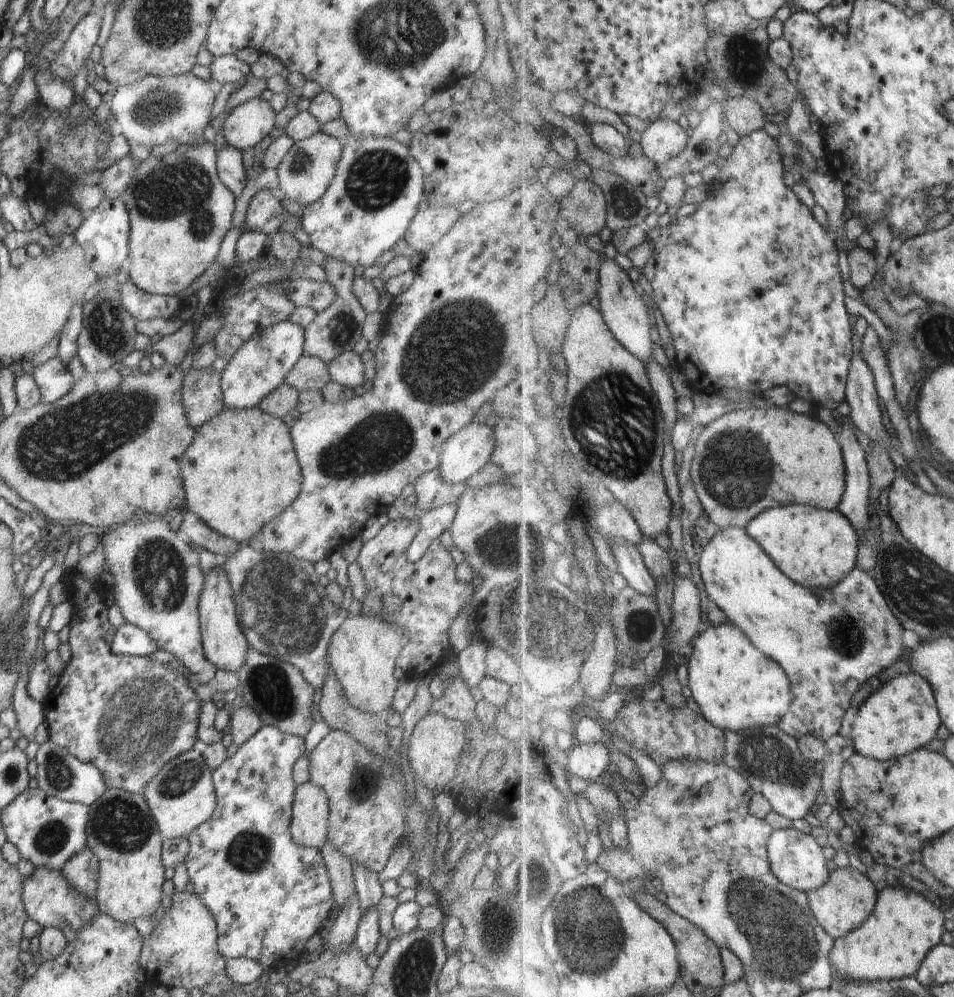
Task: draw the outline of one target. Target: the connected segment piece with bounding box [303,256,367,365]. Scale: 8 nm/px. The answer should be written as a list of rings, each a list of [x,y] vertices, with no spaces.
[[[326,256],[320,266],[326,273],[326,281],[332,284],[332,288],[336,288],[336,300],[326,310],[316,313],[312,323],[305,329],[303,354],[320,358],[324,364],[328,365],[342,352],[354,350],[356,342],[363,337],[362,325],[367,313],[352,290],[354,268],[346,262],[334,260],[330,256]]]

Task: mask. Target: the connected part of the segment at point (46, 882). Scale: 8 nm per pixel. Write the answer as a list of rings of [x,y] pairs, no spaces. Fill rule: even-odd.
[[[48,866],[44,868],[34,868],[33,873],[25,877],[24,888],[22,888],[22,904],[28,915],[28,919],[40,923],[43,929],[58,928],[62,931],[62,924],[68,924],[70,930],[74,930],[76,934],[86,928],[96,914],[100,914],[98,902],[95,899],[88,898],[84,894],[80,894],[78,890],[74,890],[66,878],[62,876],[62,872],[50,870]]]

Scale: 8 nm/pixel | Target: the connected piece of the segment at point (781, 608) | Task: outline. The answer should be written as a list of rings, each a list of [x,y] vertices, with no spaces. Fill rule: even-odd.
[[[726,528],[704,551],[701,571],[711,600],[722,607],[730,621],[742,624],[744,632],[756,640],[758,648],[764,648],[768,656],[780,660],[788,676],[792,677],[795,702],[792,703],[792,712],[784,716],[778,725],[797,739],[814,734],[816,738],[828,742],[832,734],[838,734],[858,690],[868,680],[894,666],[906,650],[905,628],[900,617],[888,604],[876,577],[859,566],[834,588],[808,588],[788,578],[787,573],[776,564],[763,545],[750,536],[747,529]]]

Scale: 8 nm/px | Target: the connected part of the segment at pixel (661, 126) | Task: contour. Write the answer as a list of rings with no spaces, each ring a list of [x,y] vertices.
[[[658,119],[642,133],[641,144],[645,155],[656,165],[666,164],[687,150],[691,137],[678,121]]]

